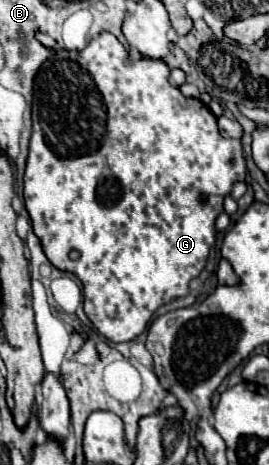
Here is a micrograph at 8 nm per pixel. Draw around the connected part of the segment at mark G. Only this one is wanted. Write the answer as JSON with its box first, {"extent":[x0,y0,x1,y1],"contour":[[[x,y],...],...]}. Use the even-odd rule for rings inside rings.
{"extent":[24,32,246,342],"contour":[[[102,32],[96,38],[88,42],[88,46],[80,52],[70,50],[58,50],[54,52],[38,70],[36,82],[34,82],[34,100],[32,100],[32,138],[30,138],[30,150],[26,160],[26,172],[24,172],[24,204],[32,220],[34,234],[42,240],[44,252],[48,260],[62,272],[72,272],[80,278],[84,286],[84,312],[88,320],[94,324],[100,336],[108,338],[110,342],[132,342],[136,340],[146,328],[152,318],[152,314],[172,298],[180,298],[188,294],[188,284],[192,278],[200,274],[200,270],[206,266],[208,252],[216,242],[216,230],[214,220],[224,210],[222,202],[224,196],[230,194],[232,186],[236,182],[242,182],[246,178],[246,160],[240,140],[226,140],[218,132],[216,116],[210,112],[210,108],[196,100],[186,98],[176,86],[168,82],[170,68],[164,60],[154,58],[140,58],[130,60],[128,50],[118,42],[116,36],[110,32]],[[78,250],[80,258],[70,260],[68,252]]]}

